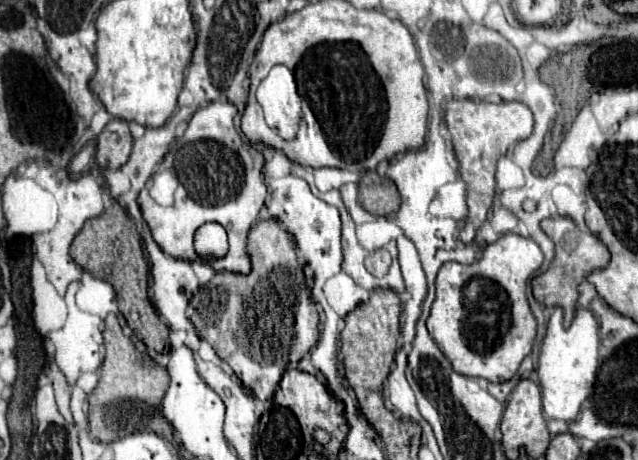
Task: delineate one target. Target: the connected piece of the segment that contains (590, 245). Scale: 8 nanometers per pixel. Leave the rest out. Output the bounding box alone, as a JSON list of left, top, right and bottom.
[532,217,610,327]

